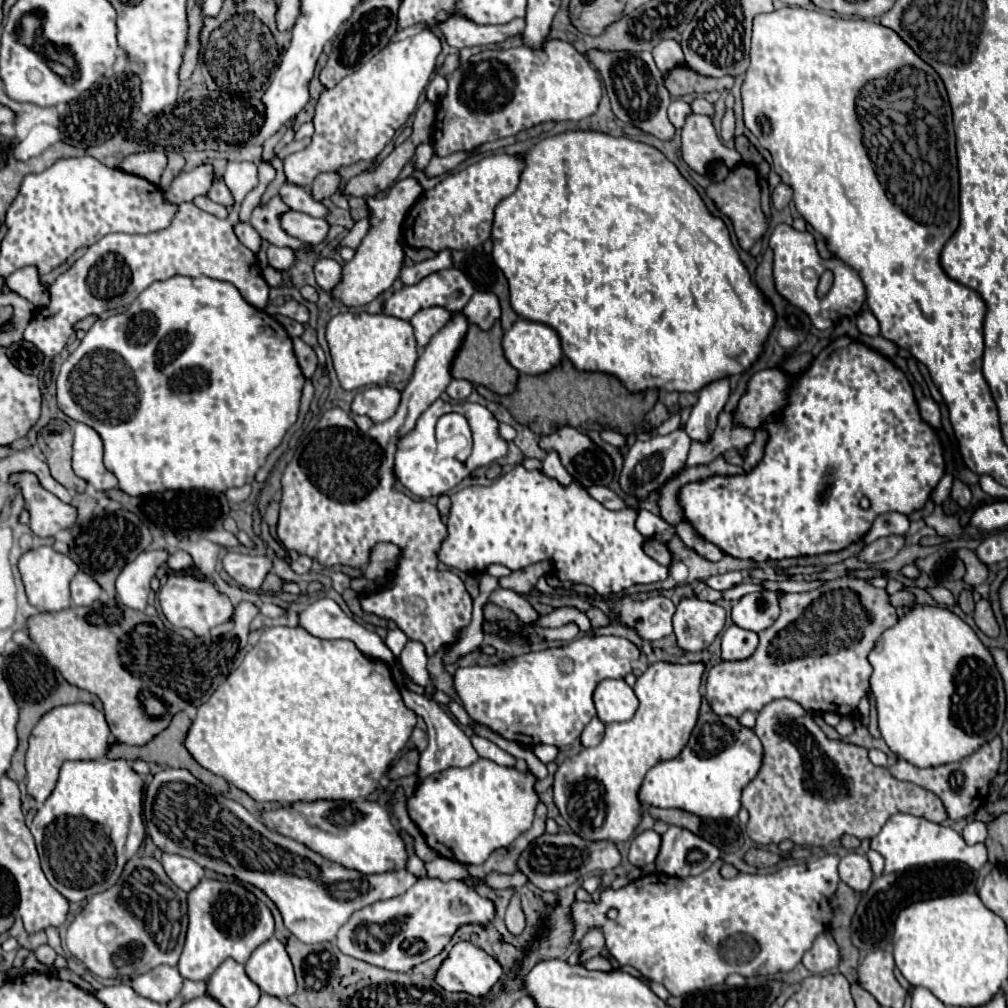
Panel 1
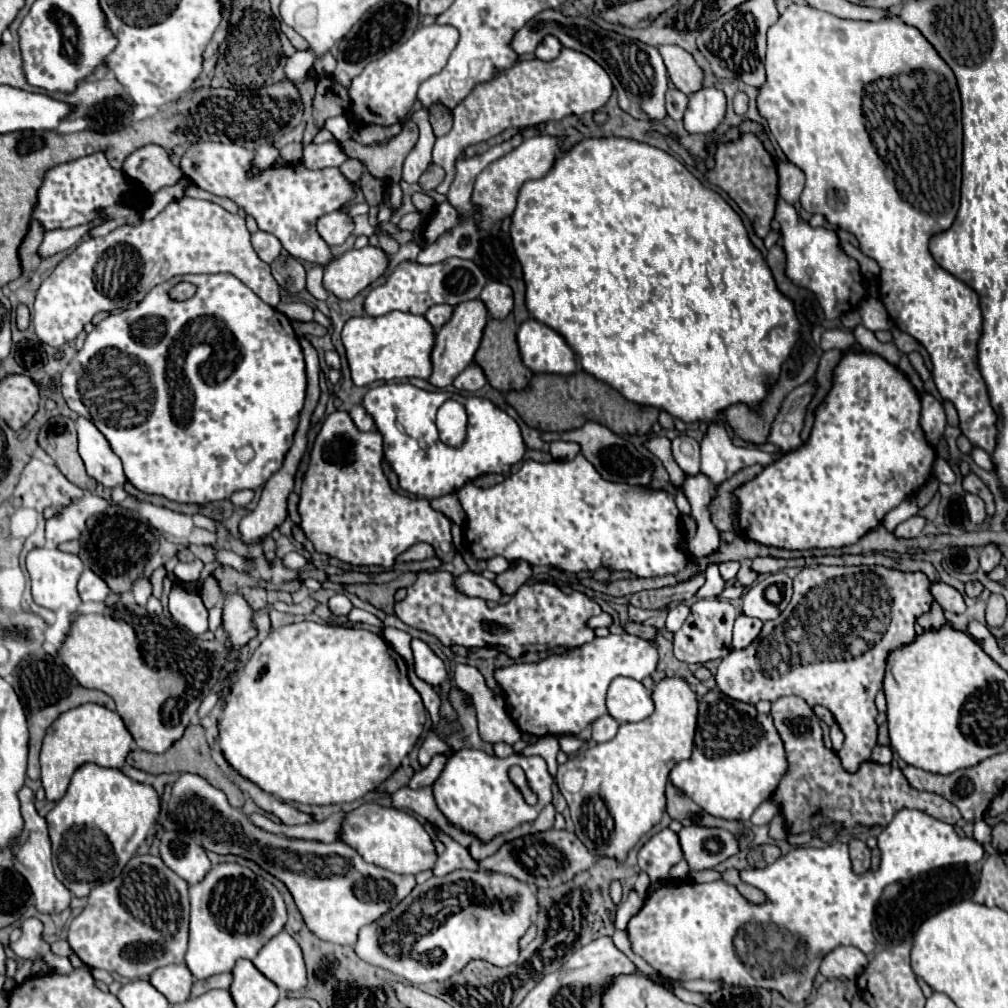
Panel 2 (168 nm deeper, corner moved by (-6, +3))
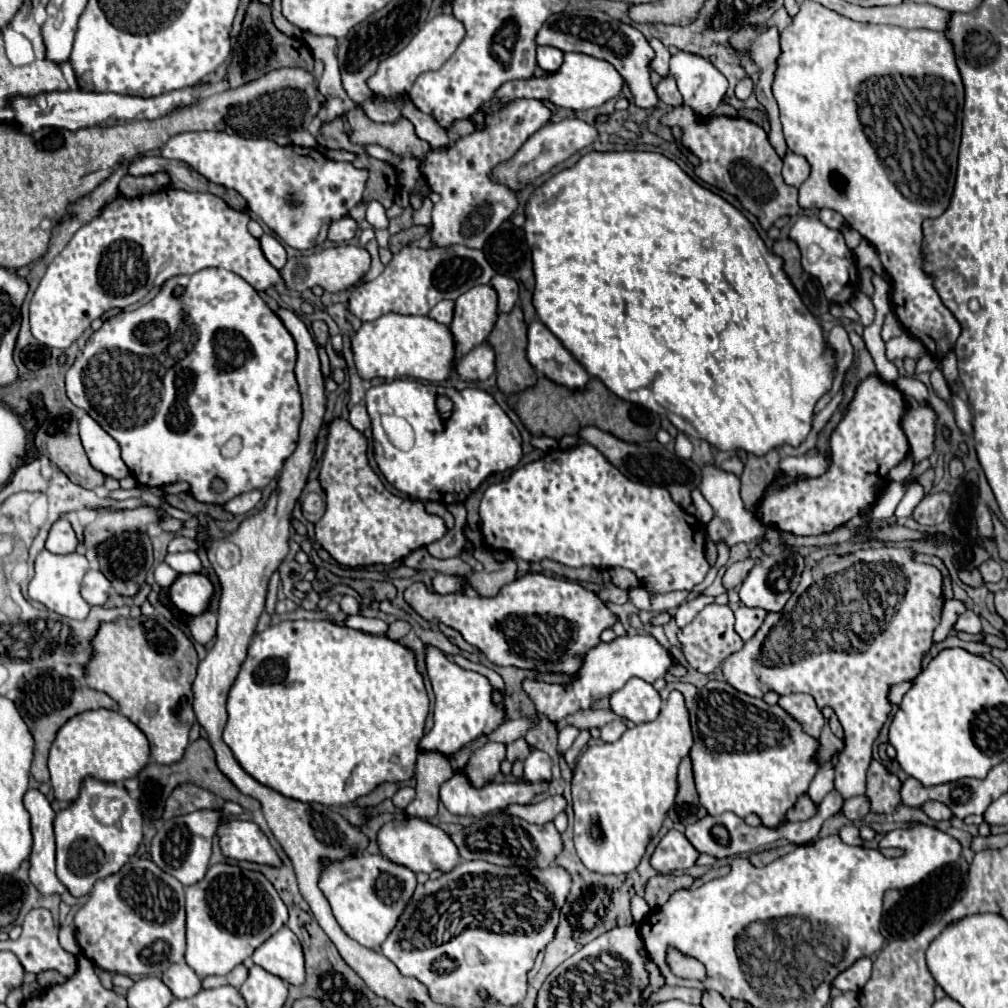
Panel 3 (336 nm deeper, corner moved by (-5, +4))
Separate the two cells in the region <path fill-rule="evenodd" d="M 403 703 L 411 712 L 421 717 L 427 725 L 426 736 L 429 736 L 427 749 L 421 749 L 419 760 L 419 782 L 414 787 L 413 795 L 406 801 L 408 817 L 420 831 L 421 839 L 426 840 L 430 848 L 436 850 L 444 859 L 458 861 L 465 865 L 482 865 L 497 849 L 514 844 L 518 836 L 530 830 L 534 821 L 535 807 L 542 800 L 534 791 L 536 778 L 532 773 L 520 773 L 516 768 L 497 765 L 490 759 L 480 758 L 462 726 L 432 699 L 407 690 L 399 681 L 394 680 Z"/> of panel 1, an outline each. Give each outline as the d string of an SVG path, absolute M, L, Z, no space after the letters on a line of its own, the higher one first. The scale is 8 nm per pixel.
M394 680L394 682L403 699L403 703L408 709L411 709L411 712L421 717L425 721L425 725L427 725L425 735L429 736L429 745L427 745L427 749L424 747L421 749L418 770L419 781L433 773L445 771L445 769L468 767L468 765L472 765L472 763L479 760L480 756L471 745L470 737L465 734L463 727L453 719L443 706L440 706L439 703L432 699L427 699L426 696L407 690L397 680Z
M479 758L468 767L445 769L420 780L413 795L406 801L408 817L420 831L421 839L436 850L444 859L465 865L482 865L497 849L514 844L518 836L530 830L534 821L535 807L542 800L534 791L536 778L532 773L520 773L516 768L497 765L490 759Z

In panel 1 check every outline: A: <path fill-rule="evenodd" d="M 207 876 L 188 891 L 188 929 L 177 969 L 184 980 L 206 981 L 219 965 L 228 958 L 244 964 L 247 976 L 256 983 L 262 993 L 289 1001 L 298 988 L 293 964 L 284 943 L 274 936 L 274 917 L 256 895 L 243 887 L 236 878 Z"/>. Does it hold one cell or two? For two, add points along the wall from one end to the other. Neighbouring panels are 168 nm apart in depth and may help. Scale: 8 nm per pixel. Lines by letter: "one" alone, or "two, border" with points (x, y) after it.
A: two, border (273, 936), (265, 940), (243, 963)

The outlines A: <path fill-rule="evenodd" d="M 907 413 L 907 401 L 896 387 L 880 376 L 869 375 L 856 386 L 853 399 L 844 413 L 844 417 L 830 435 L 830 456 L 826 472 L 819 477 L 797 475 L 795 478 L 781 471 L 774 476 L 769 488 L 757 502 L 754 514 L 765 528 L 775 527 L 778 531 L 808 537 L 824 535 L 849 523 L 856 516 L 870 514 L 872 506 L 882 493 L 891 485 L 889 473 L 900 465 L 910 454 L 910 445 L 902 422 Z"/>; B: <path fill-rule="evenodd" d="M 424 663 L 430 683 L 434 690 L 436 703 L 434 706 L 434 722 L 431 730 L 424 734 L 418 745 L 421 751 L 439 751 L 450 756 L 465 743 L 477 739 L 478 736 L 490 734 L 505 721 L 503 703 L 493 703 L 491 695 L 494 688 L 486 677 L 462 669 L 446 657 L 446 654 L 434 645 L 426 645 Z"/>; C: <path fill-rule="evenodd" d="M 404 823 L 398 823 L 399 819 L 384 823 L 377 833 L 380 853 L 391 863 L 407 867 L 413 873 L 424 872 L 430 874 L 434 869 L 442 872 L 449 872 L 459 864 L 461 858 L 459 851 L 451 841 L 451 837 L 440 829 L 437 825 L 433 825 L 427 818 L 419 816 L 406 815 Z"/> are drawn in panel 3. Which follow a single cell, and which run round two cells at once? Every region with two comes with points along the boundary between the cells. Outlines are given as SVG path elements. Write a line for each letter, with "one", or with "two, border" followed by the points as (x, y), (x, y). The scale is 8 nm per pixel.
A: one
B: one
C: one

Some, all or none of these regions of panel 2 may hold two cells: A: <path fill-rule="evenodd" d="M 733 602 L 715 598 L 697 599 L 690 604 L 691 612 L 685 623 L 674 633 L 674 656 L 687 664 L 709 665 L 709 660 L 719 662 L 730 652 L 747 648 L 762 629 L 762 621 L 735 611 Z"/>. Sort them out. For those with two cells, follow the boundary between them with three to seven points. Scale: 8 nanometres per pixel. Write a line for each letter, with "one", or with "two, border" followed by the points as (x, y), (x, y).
A: two, border (739, 612), (736, 615), (731, 630), (731, 643), (734, 648)

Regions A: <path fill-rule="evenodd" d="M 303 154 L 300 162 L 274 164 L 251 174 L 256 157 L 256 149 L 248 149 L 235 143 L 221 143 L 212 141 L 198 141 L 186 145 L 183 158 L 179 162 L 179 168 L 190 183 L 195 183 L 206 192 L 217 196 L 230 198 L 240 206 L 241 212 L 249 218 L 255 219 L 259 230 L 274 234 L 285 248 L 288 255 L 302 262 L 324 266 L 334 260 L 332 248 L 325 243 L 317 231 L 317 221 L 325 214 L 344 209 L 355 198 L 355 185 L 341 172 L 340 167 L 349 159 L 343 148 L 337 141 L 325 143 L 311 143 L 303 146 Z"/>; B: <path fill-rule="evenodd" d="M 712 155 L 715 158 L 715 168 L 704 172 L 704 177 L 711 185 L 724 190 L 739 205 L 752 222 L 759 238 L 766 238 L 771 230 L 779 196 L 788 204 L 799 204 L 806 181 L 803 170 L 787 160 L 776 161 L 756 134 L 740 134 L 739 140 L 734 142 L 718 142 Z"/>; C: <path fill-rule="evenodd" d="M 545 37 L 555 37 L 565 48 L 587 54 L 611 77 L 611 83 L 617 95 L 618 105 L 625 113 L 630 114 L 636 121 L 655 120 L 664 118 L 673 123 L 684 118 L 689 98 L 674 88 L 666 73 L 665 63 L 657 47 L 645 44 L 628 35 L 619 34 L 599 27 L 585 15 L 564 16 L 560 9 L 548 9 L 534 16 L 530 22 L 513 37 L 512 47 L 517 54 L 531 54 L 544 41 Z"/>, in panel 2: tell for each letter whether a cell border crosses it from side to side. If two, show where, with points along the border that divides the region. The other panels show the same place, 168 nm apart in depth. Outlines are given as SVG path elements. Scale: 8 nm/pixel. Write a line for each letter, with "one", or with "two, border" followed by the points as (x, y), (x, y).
A: two, border (300, 162), (311, 169), (329, 166), (339, 167)
B: two, border (777, 161), (777, 193), (779, 195)
C: two, border (671, 84), (665, 92), (665, 110), (668, 117)

